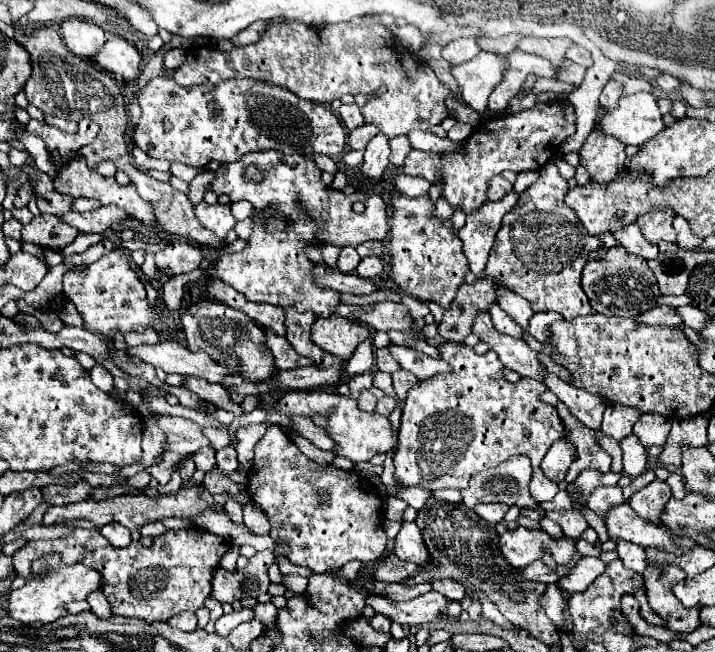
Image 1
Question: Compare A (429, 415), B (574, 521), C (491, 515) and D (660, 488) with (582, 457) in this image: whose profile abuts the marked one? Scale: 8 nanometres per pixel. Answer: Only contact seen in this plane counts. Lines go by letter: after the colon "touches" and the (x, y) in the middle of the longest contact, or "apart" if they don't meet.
A: touches (561, 421)
B: apart
C: apart
D: apart

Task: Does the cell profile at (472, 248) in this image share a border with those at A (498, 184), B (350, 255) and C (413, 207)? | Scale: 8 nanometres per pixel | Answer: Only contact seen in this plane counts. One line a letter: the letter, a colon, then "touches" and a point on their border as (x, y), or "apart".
A: touches (502, 197)
B: apart
C: touches (462, 250)

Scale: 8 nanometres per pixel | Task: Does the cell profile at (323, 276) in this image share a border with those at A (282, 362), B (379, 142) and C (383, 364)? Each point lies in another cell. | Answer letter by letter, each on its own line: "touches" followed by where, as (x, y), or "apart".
A: apart
B: apart
C: apart

